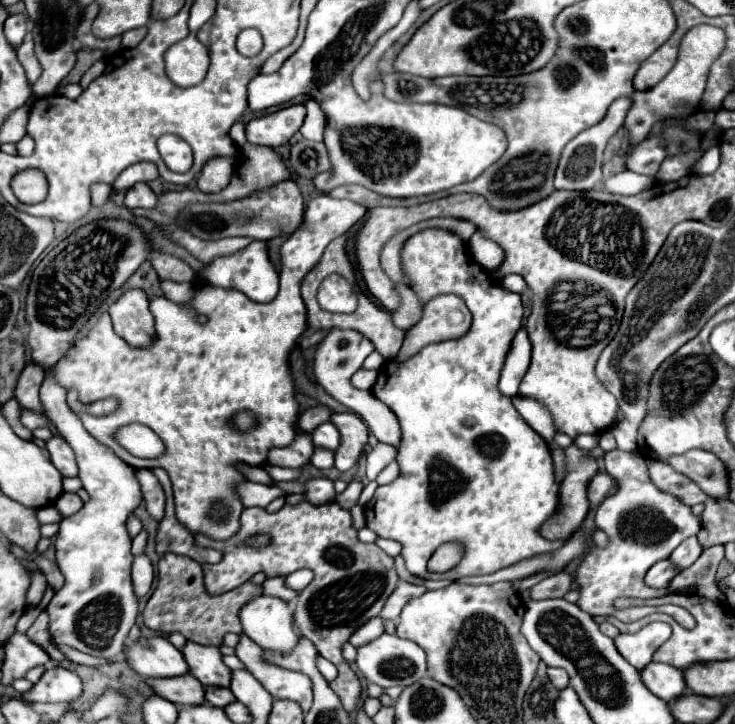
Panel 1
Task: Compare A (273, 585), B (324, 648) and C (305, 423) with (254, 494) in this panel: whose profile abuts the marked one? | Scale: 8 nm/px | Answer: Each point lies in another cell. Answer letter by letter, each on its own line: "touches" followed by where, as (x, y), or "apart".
A: apart
B: touches (255, 506)
C: apart

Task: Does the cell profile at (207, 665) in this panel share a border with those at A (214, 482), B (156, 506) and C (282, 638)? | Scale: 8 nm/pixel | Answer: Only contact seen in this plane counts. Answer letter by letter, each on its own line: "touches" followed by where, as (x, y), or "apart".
A: apart
B: apart
C: apart

